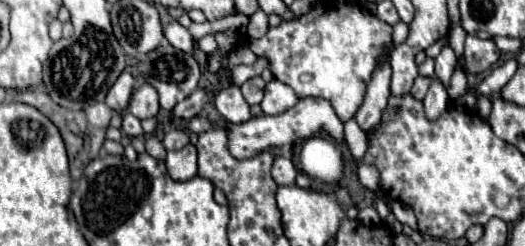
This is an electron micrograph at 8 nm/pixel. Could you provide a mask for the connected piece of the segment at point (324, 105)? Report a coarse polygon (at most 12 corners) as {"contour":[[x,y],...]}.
{"contour":[[299,99],[285,113],[233,125],[237,159],[319,133],[343,139],[327,99]]}

